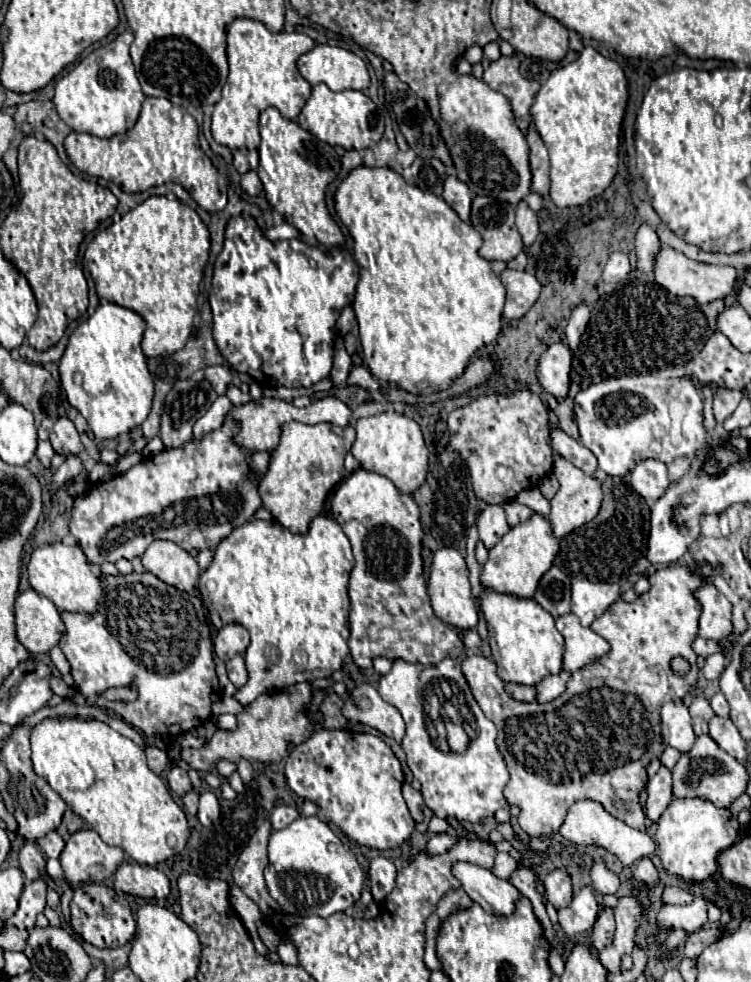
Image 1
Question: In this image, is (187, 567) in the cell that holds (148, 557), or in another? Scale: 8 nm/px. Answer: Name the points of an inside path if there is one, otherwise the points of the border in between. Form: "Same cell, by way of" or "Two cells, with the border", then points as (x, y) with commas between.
Same cell, by way of (169, 565)

